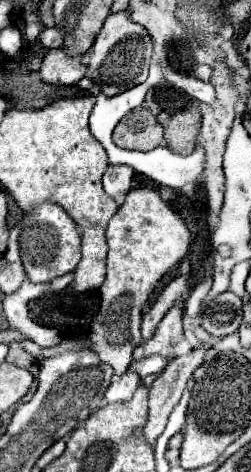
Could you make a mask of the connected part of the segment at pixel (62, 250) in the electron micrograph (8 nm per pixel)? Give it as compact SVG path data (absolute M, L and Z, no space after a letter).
M42 203L32 213L24 215L20 231L20 255L28 279L32 283L46 283L54 277L66 275L76 269L80 261L80 233L72 217L56 203Z

